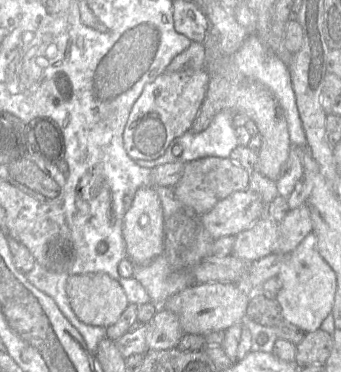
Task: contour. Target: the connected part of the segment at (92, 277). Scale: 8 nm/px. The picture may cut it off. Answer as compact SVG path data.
M106 273L71 275L65 289L72 310L88 325L108 327L129 305L123 287Z

